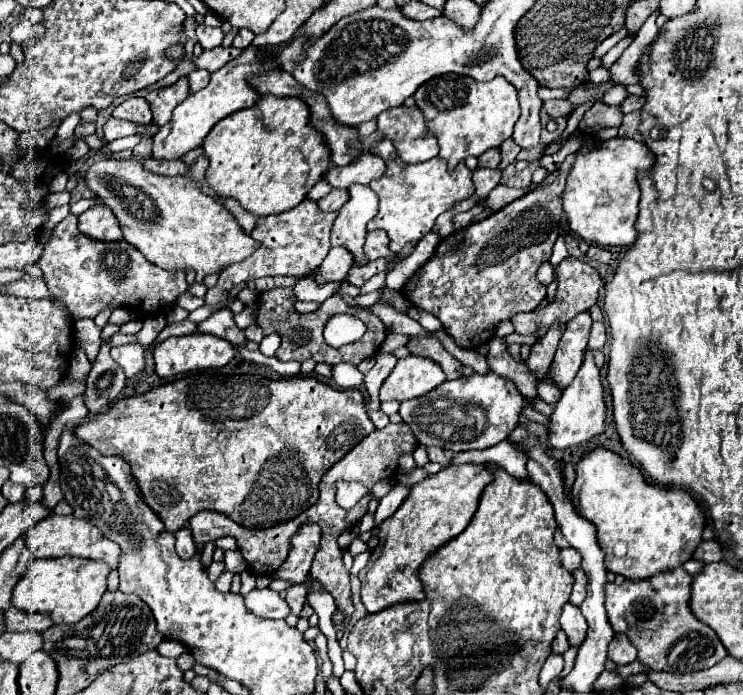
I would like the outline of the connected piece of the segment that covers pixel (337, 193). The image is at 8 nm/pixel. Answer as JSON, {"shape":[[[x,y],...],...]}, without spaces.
{"shape":[[[331,189],[331,193],[323,199],[319,199],[317,205],[321,211],[339,211],[347,199],[349,199],[347,189]]]}

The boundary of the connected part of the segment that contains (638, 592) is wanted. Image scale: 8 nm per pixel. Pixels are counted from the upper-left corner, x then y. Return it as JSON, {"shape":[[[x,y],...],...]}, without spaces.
{"shape":[[[681,567],[671,571],[661,571],[649,579],[633,581],[625,579],[621,585],[607,583],[605,585],[605,611],[609,617],[609,623],[615,633],[625,633],[631,643],[639,651],[639,661],[655,671],[671,671],[671,673],[691,673],[701,671],[717,665],[721,659],[727,657],[727,651],[723,643],[719,641],[717,633],[701,623],[691,611],[689,611],[689,585],[691,575],[687,575]]]}

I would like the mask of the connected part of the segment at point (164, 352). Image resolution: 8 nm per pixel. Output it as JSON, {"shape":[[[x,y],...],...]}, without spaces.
{"shape":[[[201,333],[185,335],[185,337],[169,337],[163,343],[159,343],[153,351],[155,359],[155,373],[159,377],[173,377],[177,373],[191,373],[194,371],[209,371],[222,368],[235,357],[235,347],[229,345],[229,341],[219,337],[209,337]]]}

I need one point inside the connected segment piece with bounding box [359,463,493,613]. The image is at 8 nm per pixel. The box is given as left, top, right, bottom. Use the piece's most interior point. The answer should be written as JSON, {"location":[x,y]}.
{"location":[439,507]}

